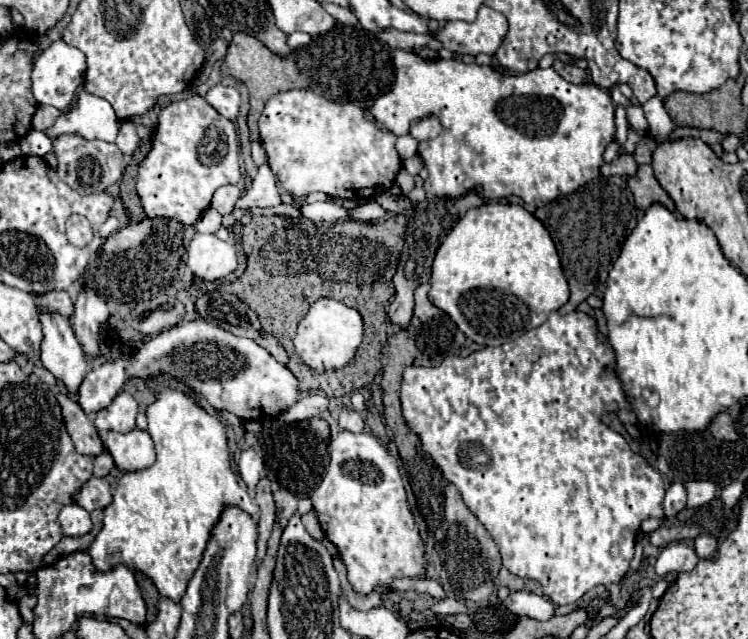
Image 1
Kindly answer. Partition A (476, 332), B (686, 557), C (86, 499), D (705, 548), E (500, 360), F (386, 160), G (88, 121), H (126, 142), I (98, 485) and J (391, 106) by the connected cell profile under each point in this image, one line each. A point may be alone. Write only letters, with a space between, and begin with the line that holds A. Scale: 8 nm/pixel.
A
B
C I
D
E
F
G
H
J

